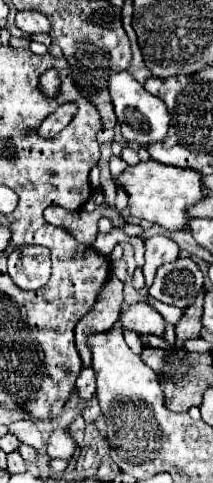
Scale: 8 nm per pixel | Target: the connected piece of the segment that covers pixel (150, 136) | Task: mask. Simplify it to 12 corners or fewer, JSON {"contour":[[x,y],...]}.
{"contour":[[129,72],[109,78],[125,144],[167,136],[171,116]]}

